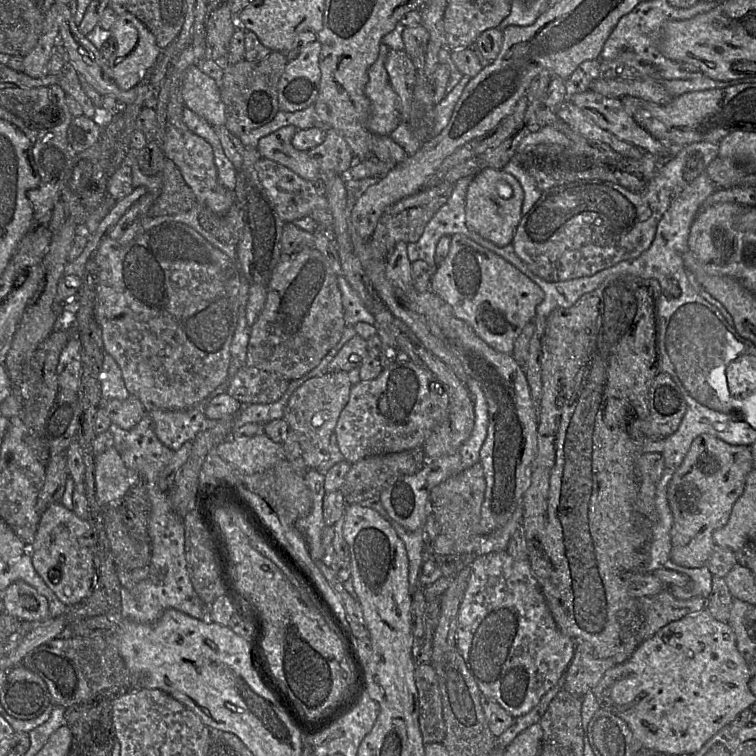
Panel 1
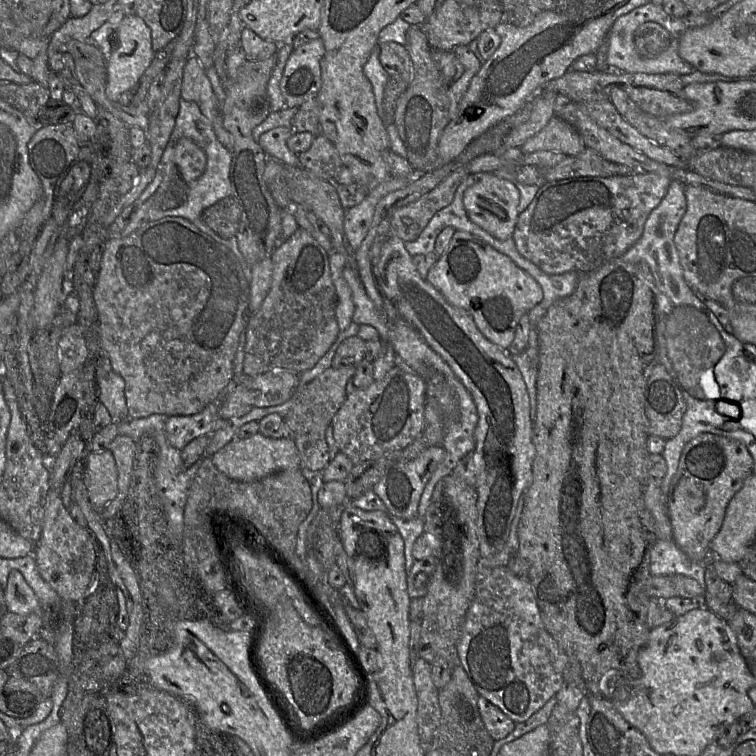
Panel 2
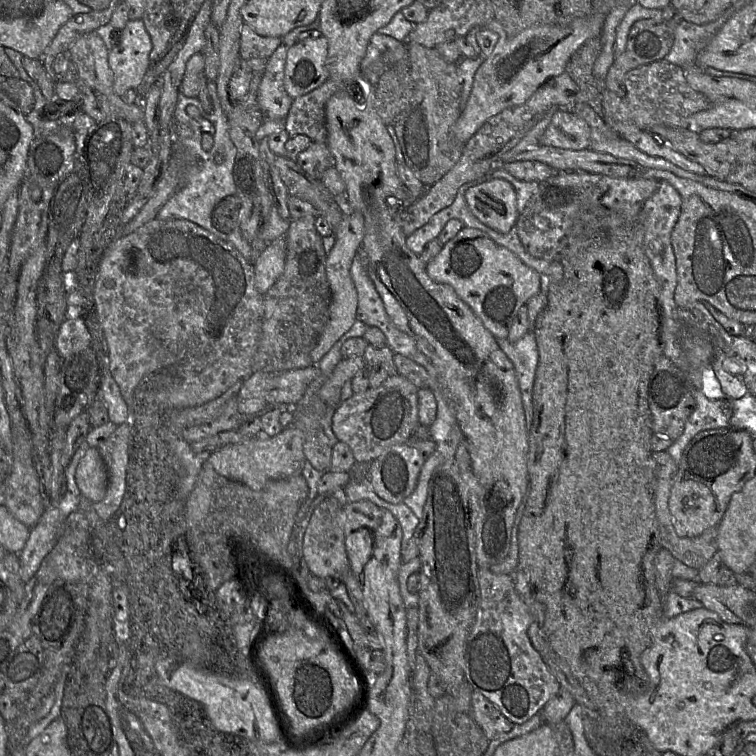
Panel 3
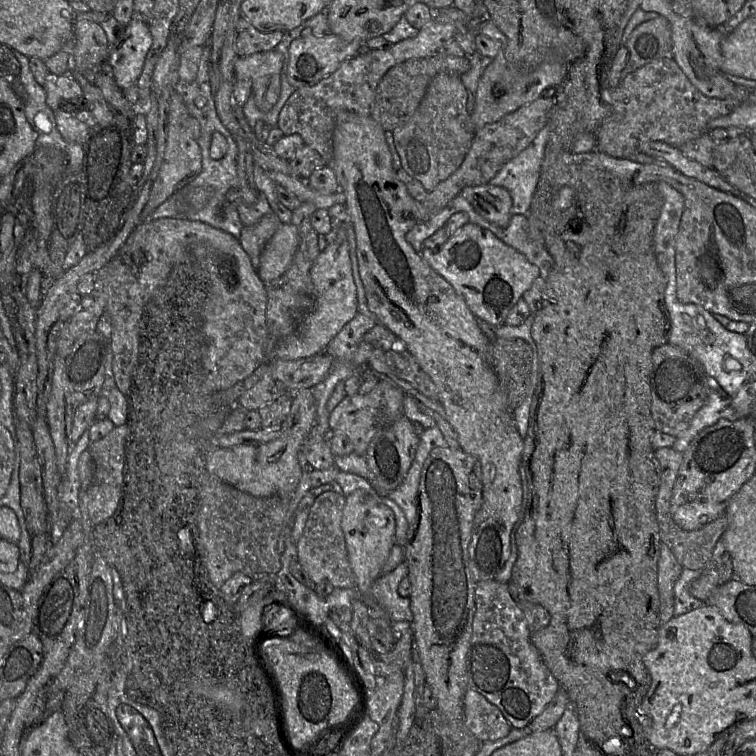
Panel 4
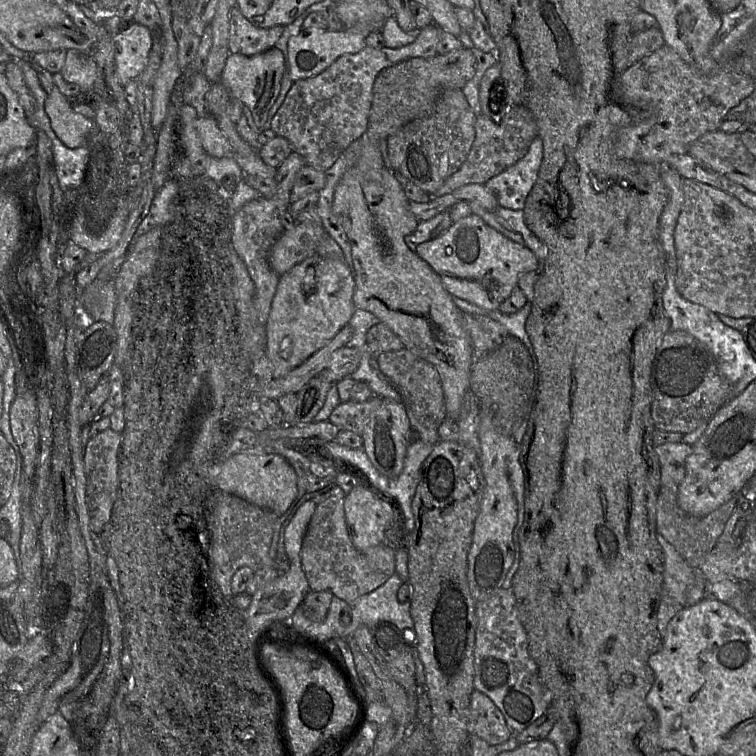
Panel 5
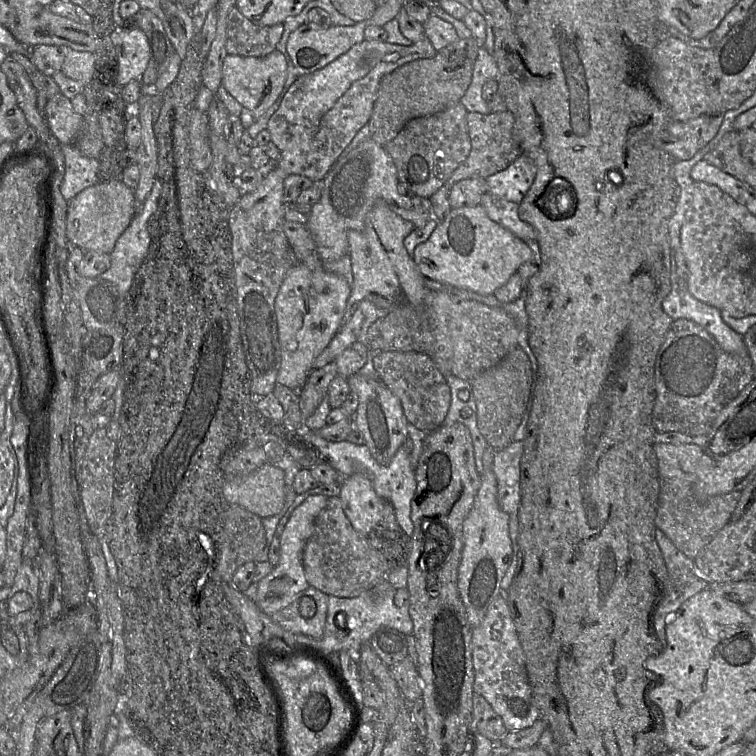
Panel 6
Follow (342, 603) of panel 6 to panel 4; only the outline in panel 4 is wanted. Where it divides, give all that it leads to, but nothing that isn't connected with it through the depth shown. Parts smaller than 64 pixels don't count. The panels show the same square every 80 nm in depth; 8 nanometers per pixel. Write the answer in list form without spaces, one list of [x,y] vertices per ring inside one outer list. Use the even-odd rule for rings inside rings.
[[[404,561],[393,571],[381,574],[372,584],[370,597],[387,613],[392,622],[412,623],[413,613],[409,597],[401,597],[398,587],[408,574],[408,565]]]

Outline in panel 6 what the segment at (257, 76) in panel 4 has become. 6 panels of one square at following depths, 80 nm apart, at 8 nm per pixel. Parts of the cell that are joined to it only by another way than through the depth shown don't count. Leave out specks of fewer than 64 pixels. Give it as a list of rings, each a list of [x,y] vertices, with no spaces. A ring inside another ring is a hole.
[[[277,48],[263,57],[251,57],[228,54],[222,67],[222,86],[244,107],[252,112],[254,119],[261,117],[276,101],[287,77],[287,62],[283,53]]]

